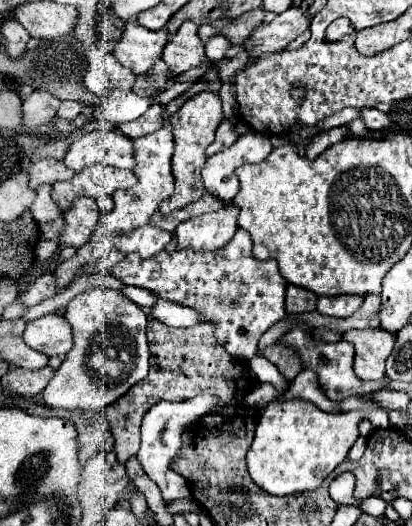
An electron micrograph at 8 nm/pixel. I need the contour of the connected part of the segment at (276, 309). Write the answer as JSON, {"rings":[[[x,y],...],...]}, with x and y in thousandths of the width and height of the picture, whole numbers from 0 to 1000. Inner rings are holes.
{"rings":[[[575,437],[570,449],[536,475],[471,479],[464,473],[381,479],[371,490],[337,490],[337,483],[308,483],[289,502],[279,502],[260,521],[289,529],[299,540],[337,544],[367,551],[396,570],[425,570],[439,582],[459,582],[488,597],[488,612],[522,620],[522,643],[536,658],[580,684],[609,684],[624,669],[629,643],[677,608],[697,601],[692,593],[692,544],[697,536],[677,521],[672,498],[624,494],[609,487],[609,452],[595,437]]]}

